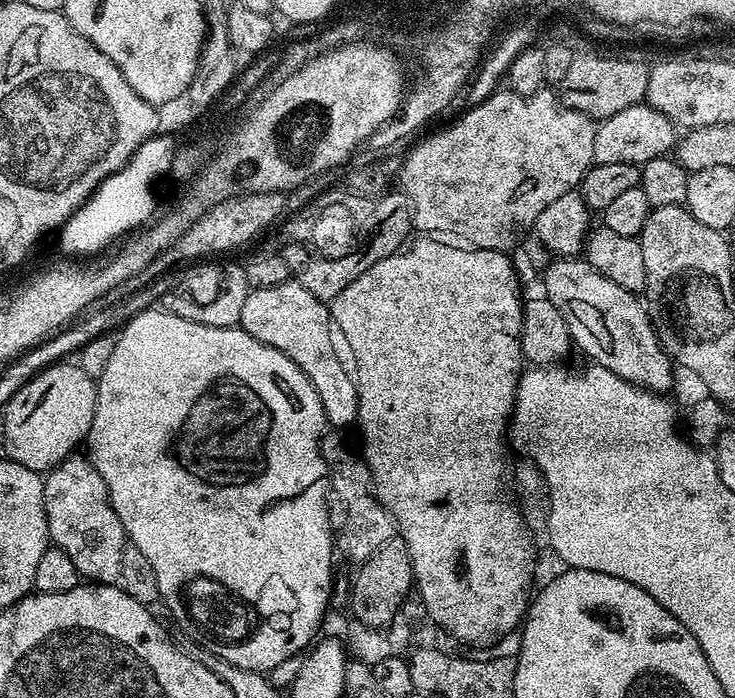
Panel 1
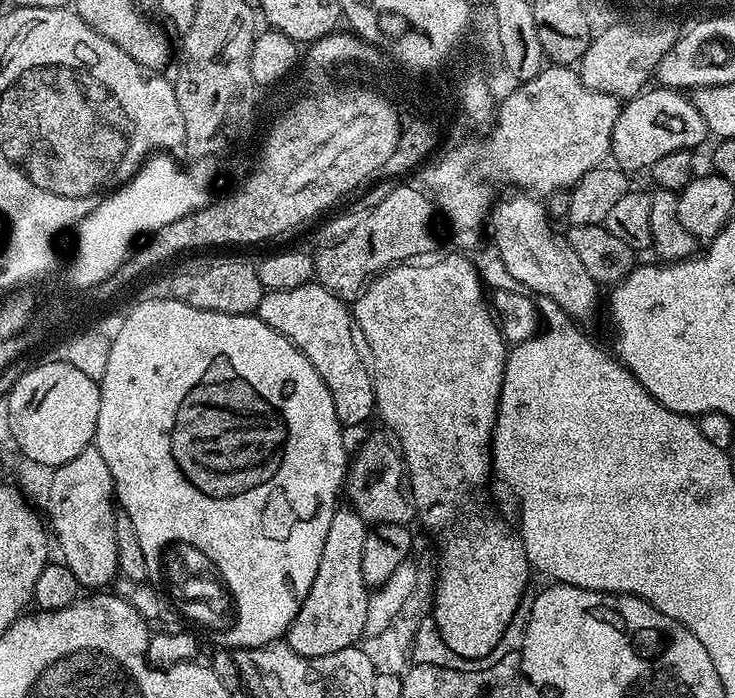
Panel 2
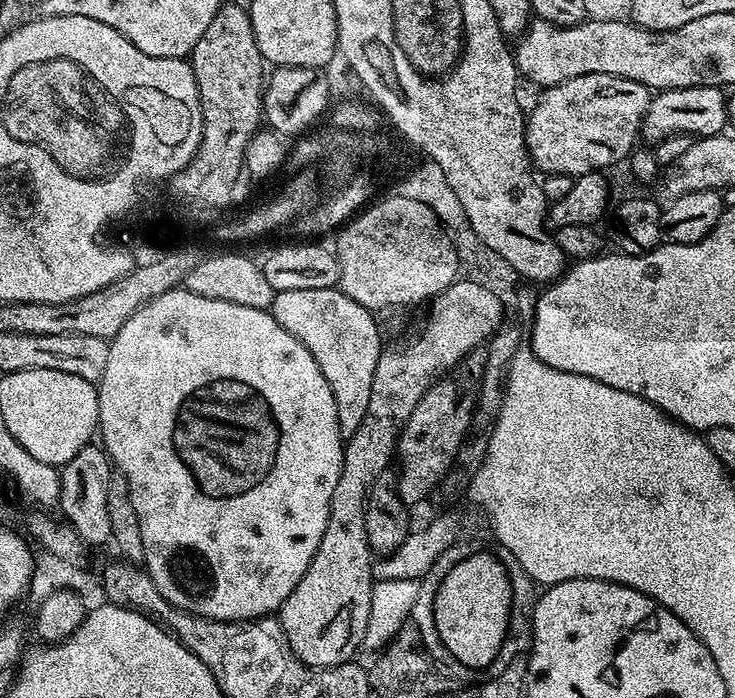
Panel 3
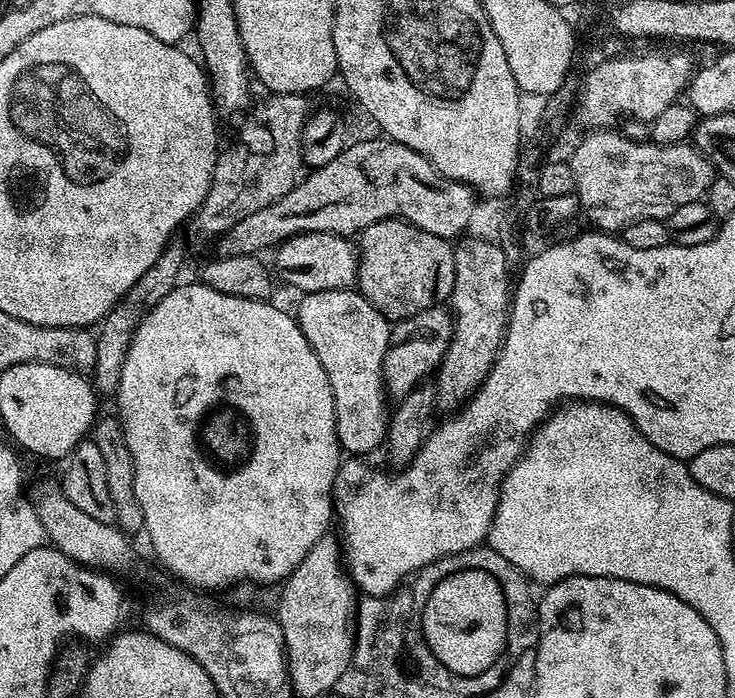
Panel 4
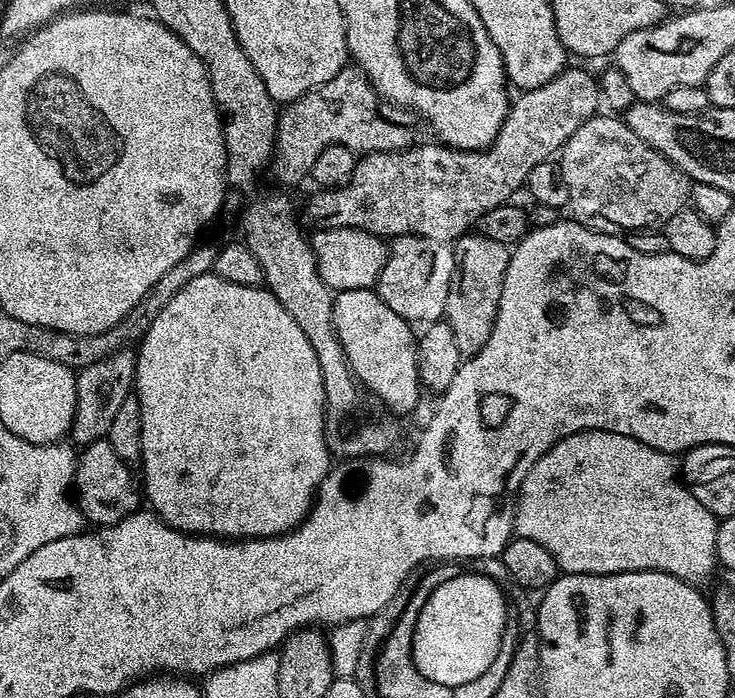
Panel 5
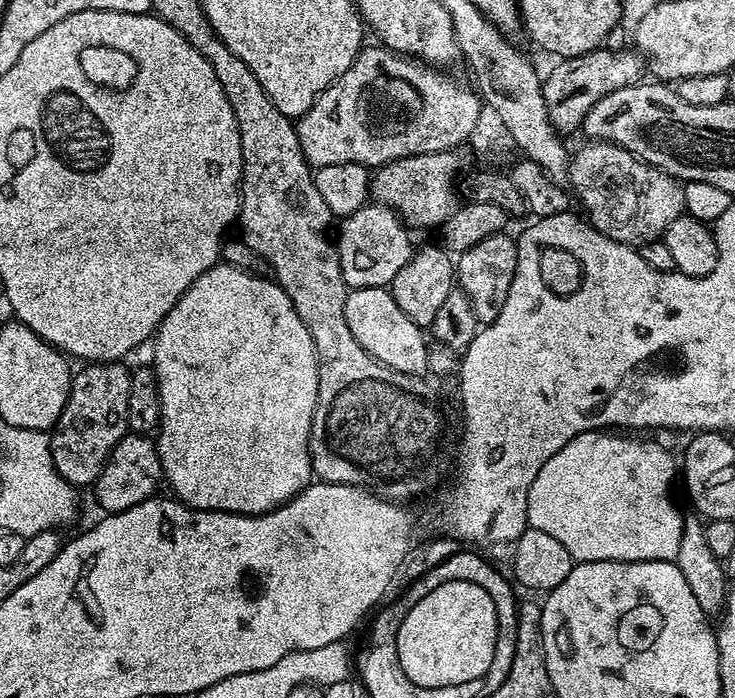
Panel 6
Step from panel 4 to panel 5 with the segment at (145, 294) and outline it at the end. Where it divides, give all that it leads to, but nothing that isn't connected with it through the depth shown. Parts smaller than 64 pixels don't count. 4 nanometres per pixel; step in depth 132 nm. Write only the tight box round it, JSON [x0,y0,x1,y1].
[70,350,136,445]

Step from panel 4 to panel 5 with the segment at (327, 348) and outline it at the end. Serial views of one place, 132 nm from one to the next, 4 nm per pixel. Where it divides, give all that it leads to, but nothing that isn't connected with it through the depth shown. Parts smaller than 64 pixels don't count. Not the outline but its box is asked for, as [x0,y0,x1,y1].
[332,288,422,417]

